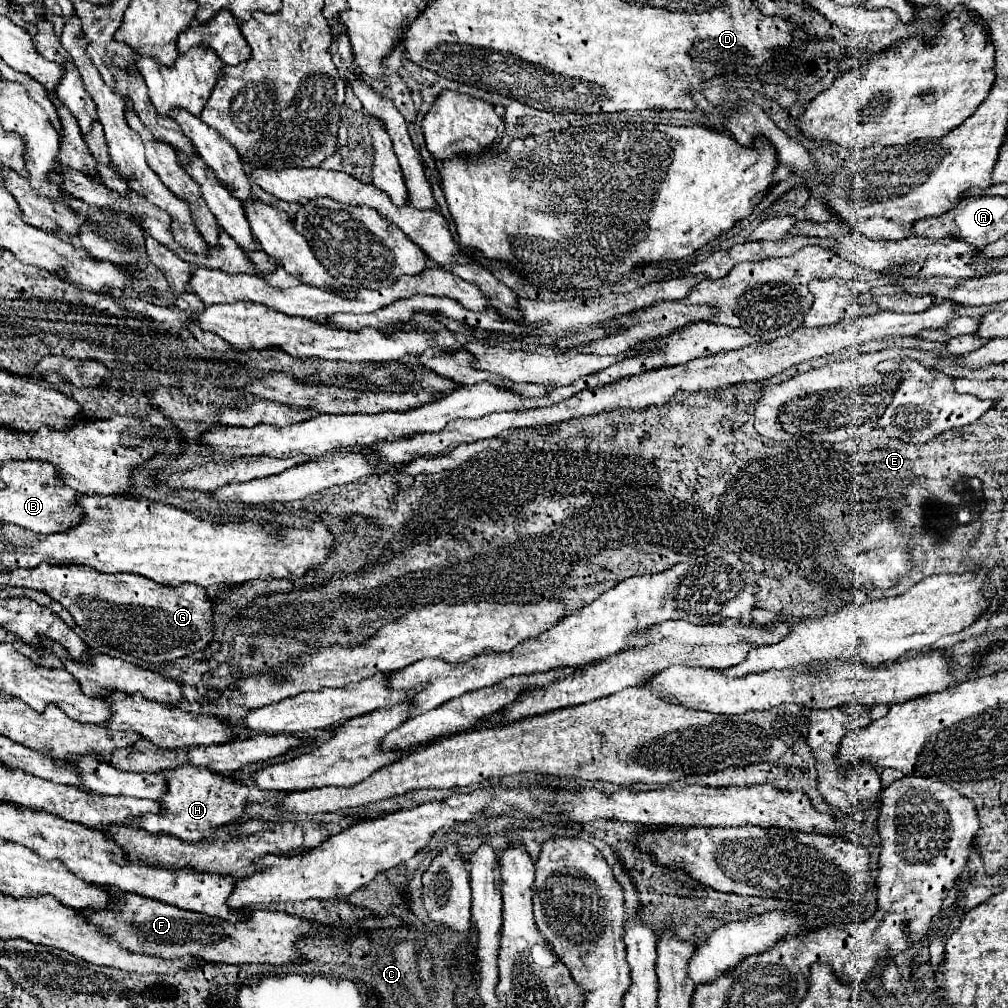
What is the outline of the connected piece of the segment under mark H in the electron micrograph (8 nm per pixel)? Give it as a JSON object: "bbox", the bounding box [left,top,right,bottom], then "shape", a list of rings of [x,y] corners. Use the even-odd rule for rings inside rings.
{"bbox":[135,767,249,841],"shape":[[[177,767],[165,771],[167,779],[167,793],[159,801],[165,811],[161,813],[147,813],[135,819],[137,827],[143,827],[151,833],[167,833],[183,841],[203,841],[215,837],[215,829],[229,825],[245,815],[249,789],[245,783],[229,779],[227,775],[219,775],[207,767]]]}

